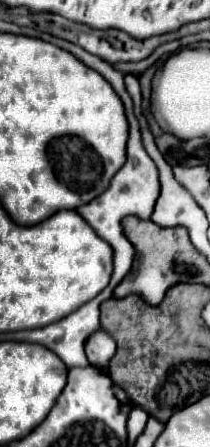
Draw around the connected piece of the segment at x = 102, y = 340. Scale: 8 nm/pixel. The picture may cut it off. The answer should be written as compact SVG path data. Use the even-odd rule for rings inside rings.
M104 330L96 332L94 336L90 336L90 340L86 340L86 356L92 366L106 370L110 366L114 352L116 352L116 344Z

